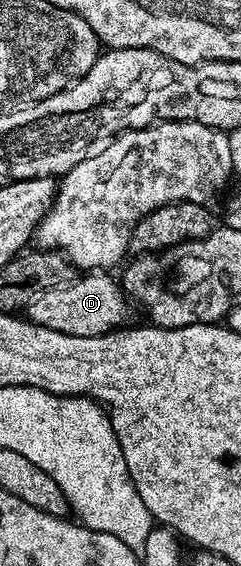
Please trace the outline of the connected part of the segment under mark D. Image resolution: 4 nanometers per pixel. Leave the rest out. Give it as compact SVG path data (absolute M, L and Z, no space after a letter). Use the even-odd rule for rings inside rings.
M86 273L70 282L36 293L24 309L25 318L36 325L68 333L72 337L96 337L105 331L117 331L127 322L131 300L122 290L117 278L109 279L106 273Z

